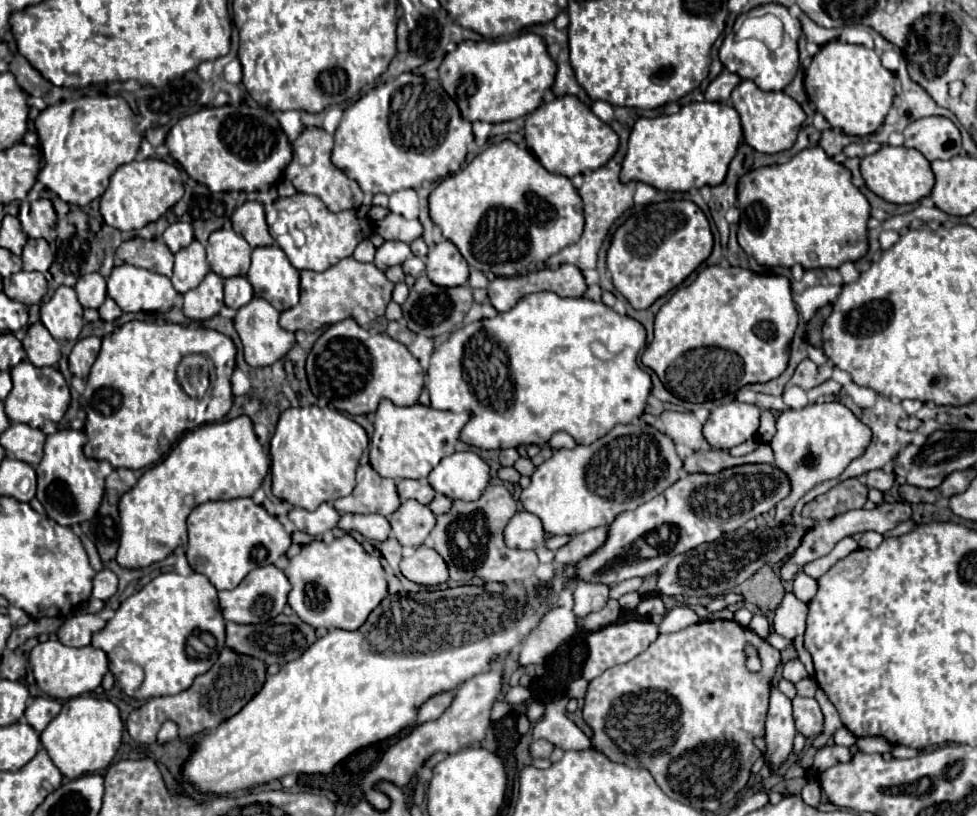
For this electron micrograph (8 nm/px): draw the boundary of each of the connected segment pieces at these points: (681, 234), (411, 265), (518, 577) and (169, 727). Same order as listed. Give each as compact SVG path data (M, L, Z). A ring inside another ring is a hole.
M665 201L665 203L643 207L615 231L607 253L607 269L611 273L615 289L635 309L647 309L661 295L683 283L709 257L711 249L713 249L713 235L703 211L693 201Z
M409 257L401 267L403 267L405 273L409 273L413 277L417 277L419 273L423 273L423 269L425 269L425 265L423 265L423 261L419 257Z
M489 485L487 491L477 501L453 501L449 513L437 517L427 545L437 549L449 567L449 579L457 583L467 583L473 577L483 581L497 581L503 585L519 583L523 585L539 565L535 551L509 549L505 545L505 525L517 513L517 503L503 485Z
M165 721L159 735L157 735L157 741L159 743L165 743L165 741L171 741L177 737L177 725L173 721Z

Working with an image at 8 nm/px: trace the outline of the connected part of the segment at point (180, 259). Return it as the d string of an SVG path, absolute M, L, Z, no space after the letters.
M193 239L191 245L175 253L175 269L171 281L179 293L195 289L207 273L209 273L209 263L205 259L205 247L197 239Z

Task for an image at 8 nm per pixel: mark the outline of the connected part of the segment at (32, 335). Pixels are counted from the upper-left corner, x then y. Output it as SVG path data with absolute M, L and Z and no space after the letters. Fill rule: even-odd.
M35 323L23 337L23 349L27 351L27 359L37 367L55 365L61 359L59 343L51 337L45 325Z

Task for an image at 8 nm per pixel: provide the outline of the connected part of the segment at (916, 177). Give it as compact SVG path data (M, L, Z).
M883 145L877 153L863 157L861 175L867 187L889 203L917 203L919 199L931 193L933 183L935 183L929 161L917 149L891 147L891 145Z

